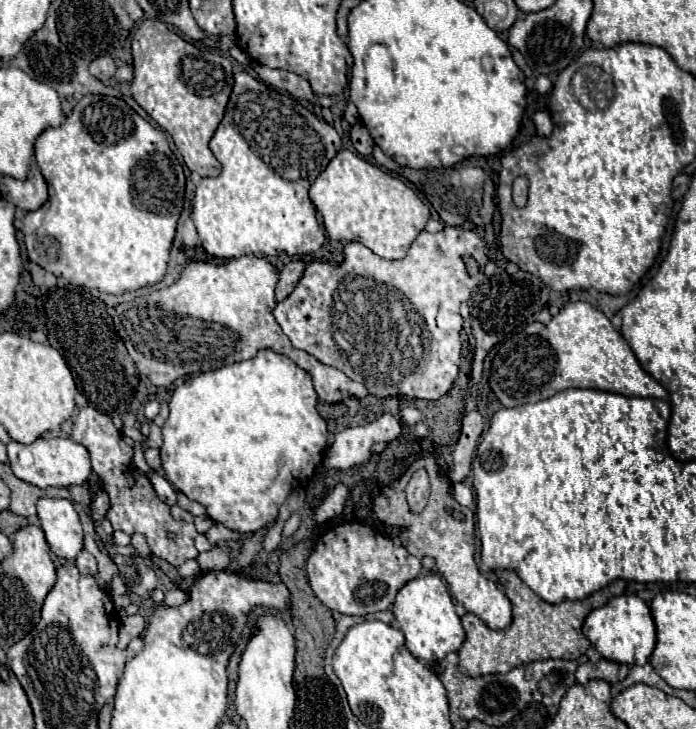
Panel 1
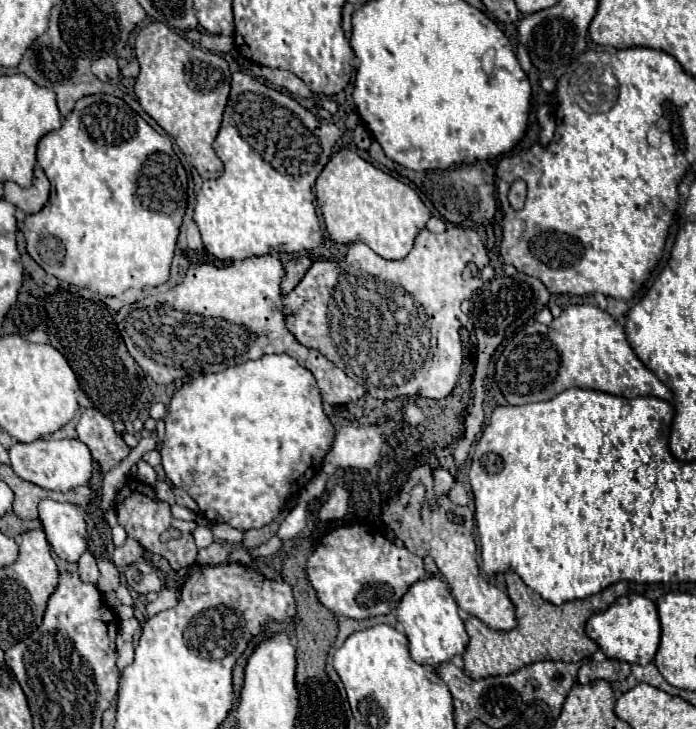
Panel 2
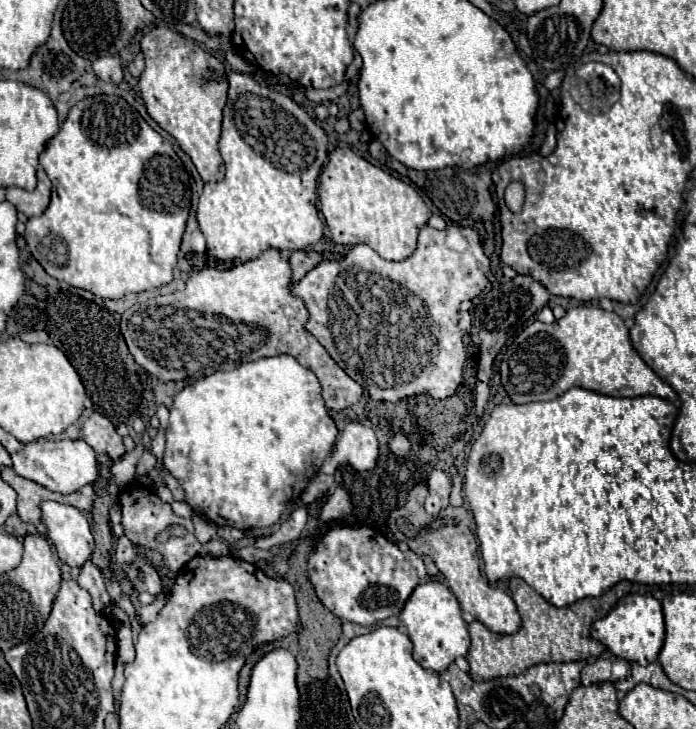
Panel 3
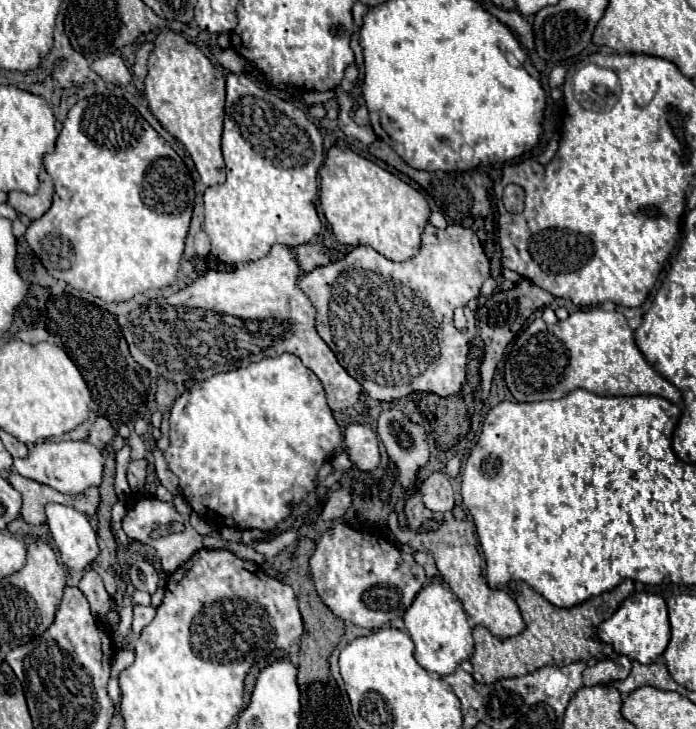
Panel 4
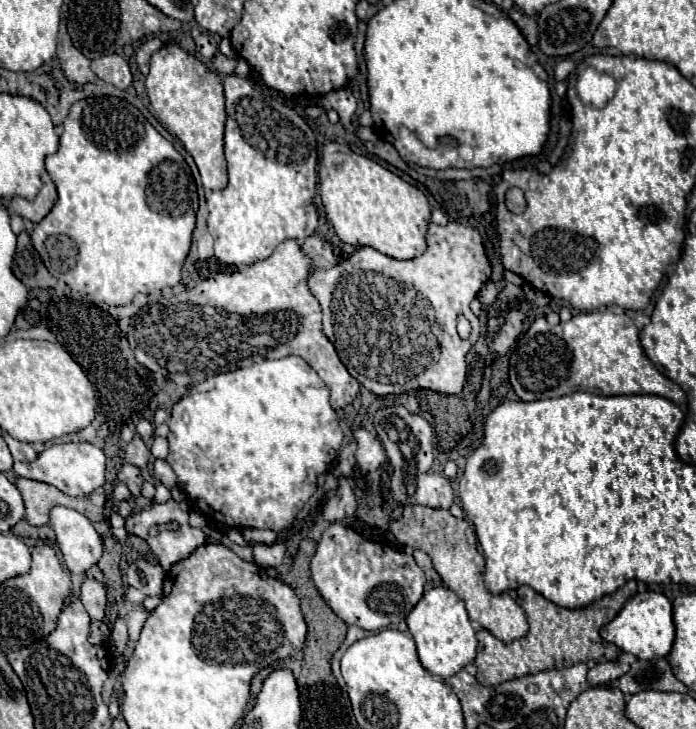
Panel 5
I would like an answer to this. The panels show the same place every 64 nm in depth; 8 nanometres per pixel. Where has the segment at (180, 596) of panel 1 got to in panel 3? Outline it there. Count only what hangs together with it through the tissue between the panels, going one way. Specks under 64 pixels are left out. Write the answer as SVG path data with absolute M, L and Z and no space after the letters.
M162 592L162 596L160 596L158 600L154 600L154 602L148 604L148 606L142 606L142 608L140 608L140 624L146 624L146 622L154 620L154 618L158 616L158 612L164 608L166 600L168 600L168 592Z

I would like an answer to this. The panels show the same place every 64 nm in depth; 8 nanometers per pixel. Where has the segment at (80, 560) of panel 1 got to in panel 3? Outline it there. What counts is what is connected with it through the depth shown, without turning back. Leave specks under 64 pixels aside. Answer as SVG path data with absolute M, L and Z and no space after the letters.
M92 560L84 562L84 566L80 568L78 584L92 594L94 608L96 608L100 614L110 614L110 608L112 608L112 606L110 606L110 596L108 596L106 586L104 586L102 572L100 572L100 568L98 568Z

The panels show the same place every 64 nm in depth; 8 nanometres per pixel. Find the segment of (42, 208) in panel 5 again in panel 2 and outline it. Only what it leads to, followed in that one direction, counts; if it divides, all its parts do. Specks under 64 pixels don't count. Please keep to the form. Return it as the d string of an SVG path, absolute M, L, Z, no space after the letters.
M34 166L34 180L32 186L28 188L22 188L14 182L4 182L4 200L12 202L24 214L40 212L42 206L48 202L48 194L50 194L50 182L40 166Z

